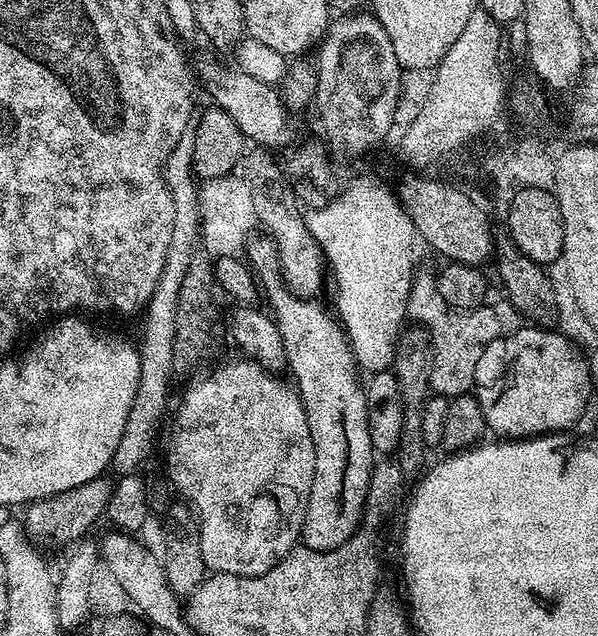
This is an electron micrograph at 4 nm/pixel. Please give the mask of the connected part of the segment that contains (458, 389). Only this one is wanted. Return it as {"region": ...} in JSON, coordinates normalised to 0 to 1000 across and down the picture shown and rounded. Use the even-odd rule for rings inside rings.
{"region":[[[697,431],[691,437],[679,495],[684,503],[697,502],[694,506],[712,516],[721,547],[717,610],[727,619],[744,624],[784,619],[794,610],[793,580],[799,580],[799,561],[806,561],[813,542],[860,524],[873,511],[873,497],[856,476],[838,473],[824,483],[816,481],[764,489],[761,483],[749,483],[746,473],[739,473],[739,461],[732,461],[727,437],[721,431]]]}

